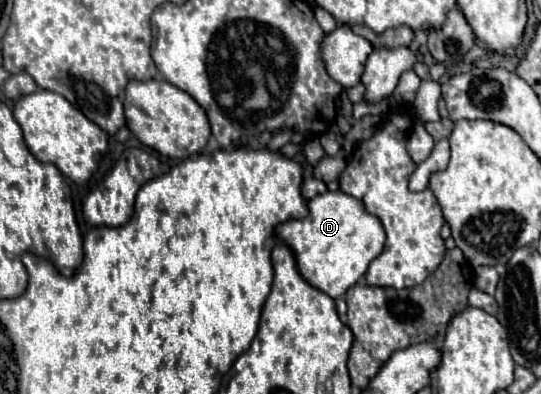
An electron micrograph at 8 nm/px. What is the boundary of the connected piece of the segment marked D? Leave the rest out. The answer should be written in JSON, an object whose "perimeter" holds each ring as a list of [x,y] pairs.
{"perimeter":[[[328,190],[326,194],[318,194],[316,198],[312,198],[308,202],[308,208],[310,208],[310,212],[306,218],[286,220],[284,224],[280,224],[276,228],[276,234],[278,234],[278,238],[282,238],[282,242],[286,246],[290,246],[294,250],[300,274],[312,286],[326,292],[330,298],[338,298],[338,296],[346,294],[346,290],[350,286],[354,286],[366,274],[368,264],[382,252],[384,242],[386,242],[386,234],[384,234],[380,220],[374,214],[370,214],[360,200],[356,200],[354,196],[348,196],[340,190],[332,190],[332,192]]]}

